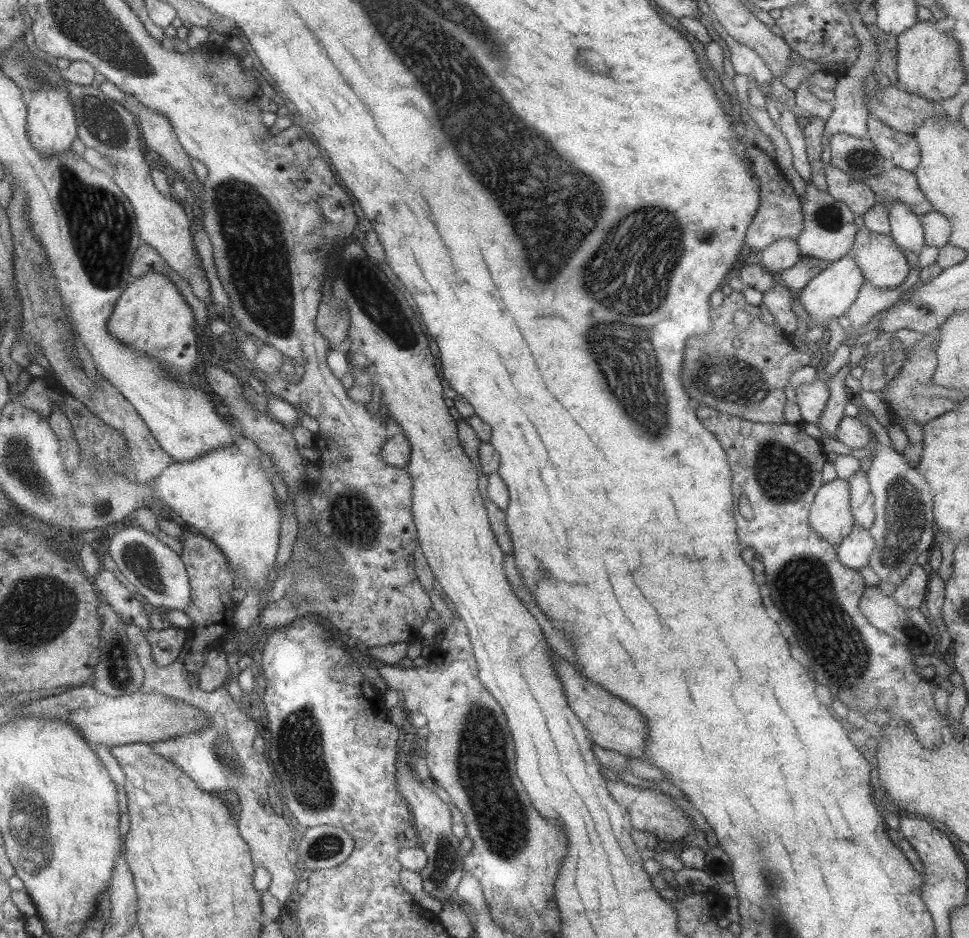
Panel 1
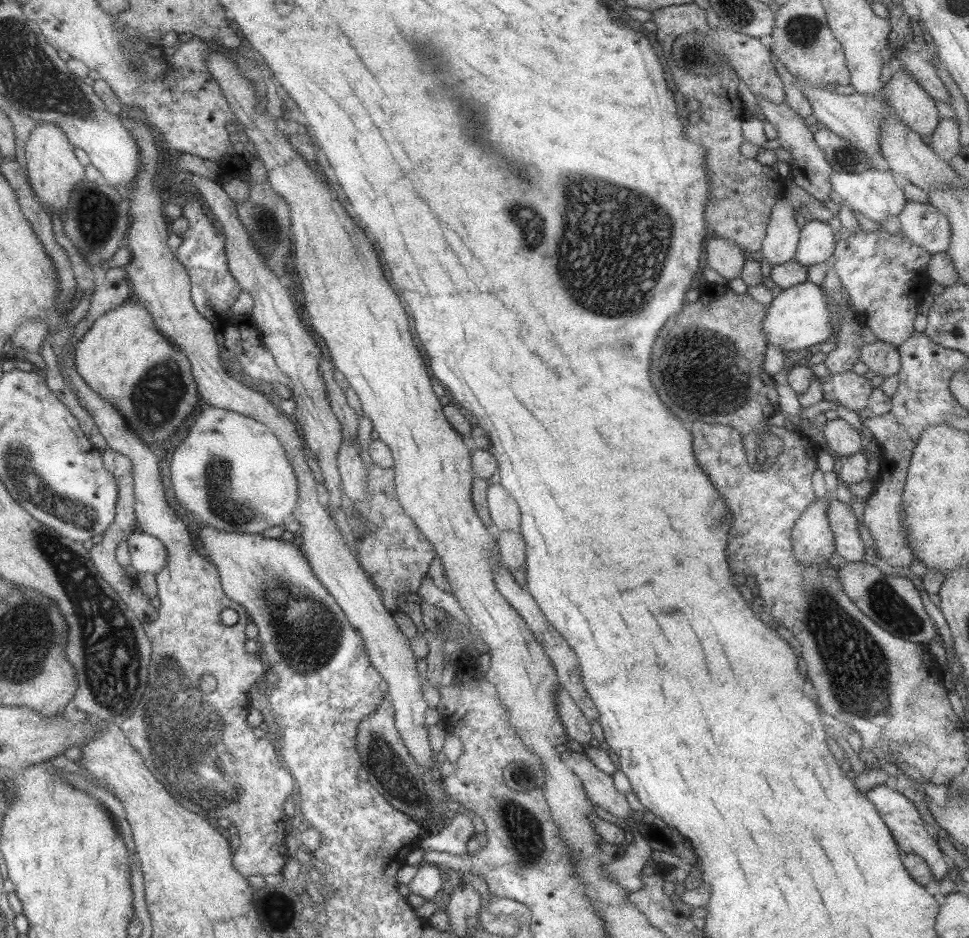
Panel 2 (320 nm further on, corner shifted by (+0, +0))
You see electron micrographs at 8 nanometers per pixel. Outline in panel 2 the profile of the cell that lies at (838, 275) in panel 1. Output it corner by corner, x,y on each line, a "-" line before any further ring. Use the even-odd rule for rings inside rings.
809,280
781,289
771,300
765,318
761,320
761,331
767,345
779,347
781,351
786,352
806,349
815,344
821,344
831,337
833,335
833,324
829,323
831,310
823,297
821,289

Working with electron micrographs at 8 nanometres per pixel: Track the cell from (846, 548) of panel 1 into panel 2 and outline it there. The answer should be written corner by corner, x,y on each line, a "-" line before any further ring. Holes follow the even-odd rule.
832,497
826,506
826,517
833,533
835,552
847,562
863,559
865,547
856,529
855,515
849,505

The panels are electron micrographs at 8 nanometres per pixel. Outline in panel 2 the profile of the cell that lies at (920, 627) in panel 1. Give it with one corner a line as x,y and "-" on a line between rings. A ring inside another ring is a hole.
861,559
857,562
847,562
838,568
838,581
855,607
883,630
922,644
936,638
934,622
923,609
919,591
906,577
898,577
897,574
885,575
877,566

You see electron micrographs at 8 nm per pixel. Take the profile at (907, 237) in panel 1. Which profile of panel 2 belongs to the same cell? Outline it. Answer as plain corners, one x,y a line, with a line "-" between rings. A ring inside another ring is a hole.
889,168
865,169
857,173
833,171
828,181
833,192
839,194
844,204
877,223
887,216
898,215
900,208
907,202
903,189
895,184

